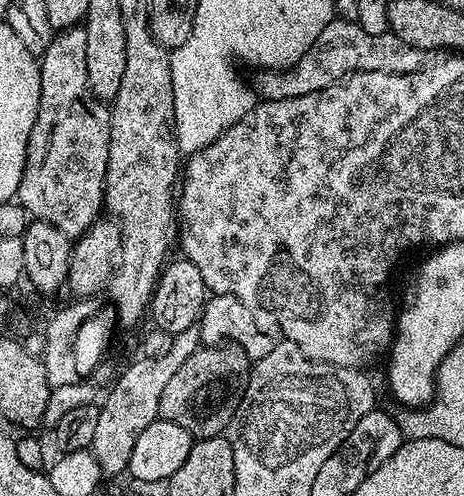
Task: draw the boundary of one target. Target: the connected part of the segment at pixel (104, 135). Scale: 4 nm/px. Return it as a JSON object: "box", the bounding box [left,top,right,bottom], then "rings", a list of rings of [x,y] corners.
{"box":[16,27,109,237],"rings":[[[75,27],[55,32],[54,38],[48,43],[48,51],[44,51],[40,58],[40,107],[36,111],[36,123],[32,123],[32,135],[28,139],[26,162],[16,198],[18,204],[25,207],[33,220],[52,223],[52,227],[64,231],[66,237],[83,237],[90,232],[104,209],[109,146],[109,108],[94,96],[88,83],[86,30]]]}

